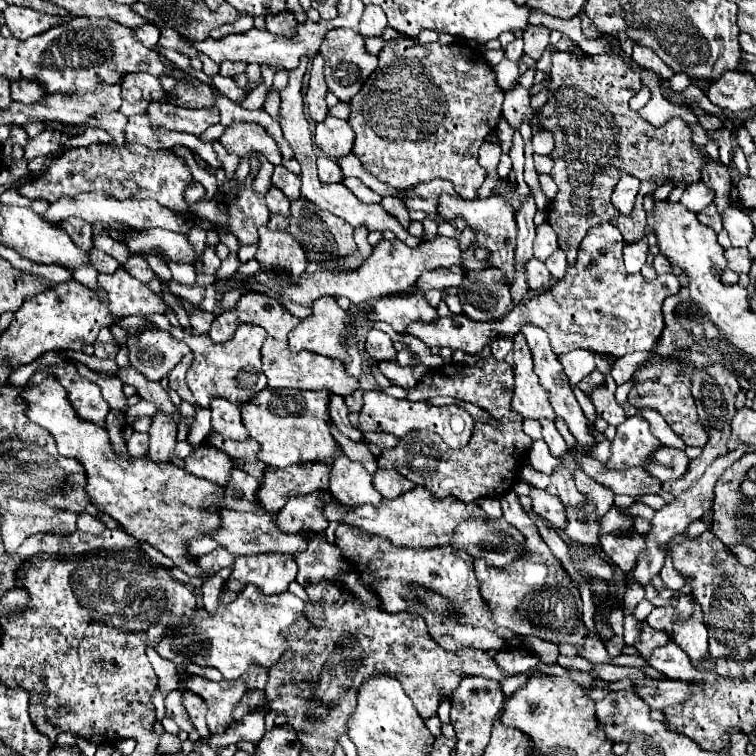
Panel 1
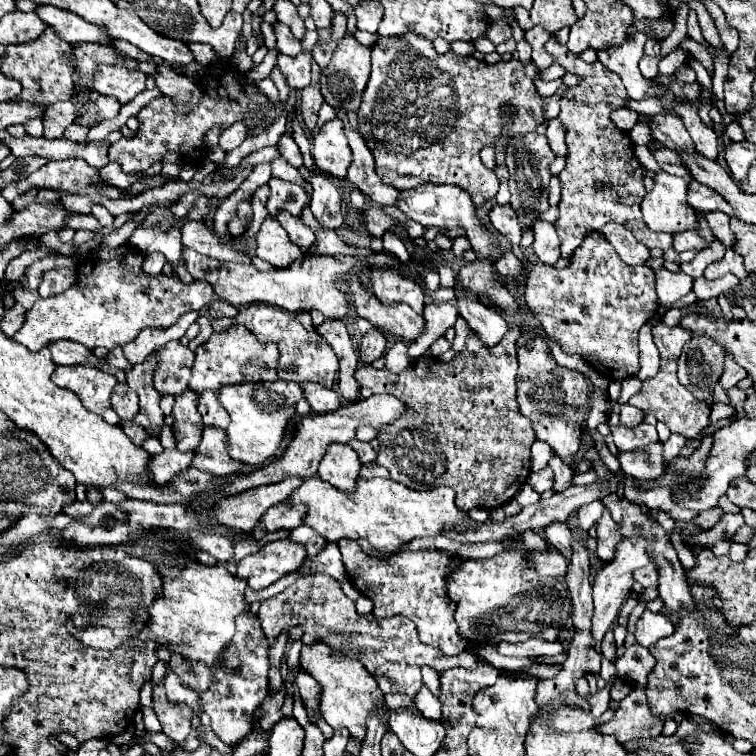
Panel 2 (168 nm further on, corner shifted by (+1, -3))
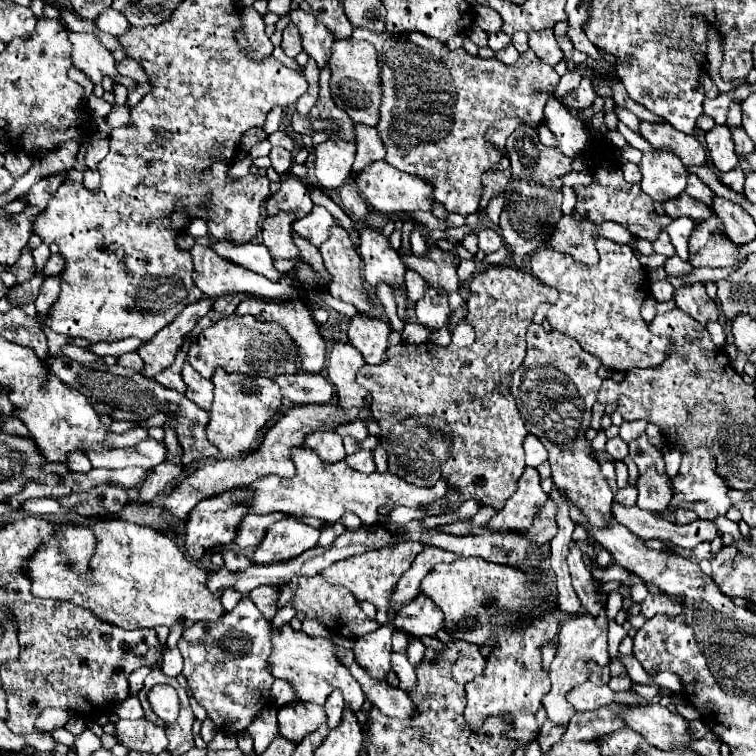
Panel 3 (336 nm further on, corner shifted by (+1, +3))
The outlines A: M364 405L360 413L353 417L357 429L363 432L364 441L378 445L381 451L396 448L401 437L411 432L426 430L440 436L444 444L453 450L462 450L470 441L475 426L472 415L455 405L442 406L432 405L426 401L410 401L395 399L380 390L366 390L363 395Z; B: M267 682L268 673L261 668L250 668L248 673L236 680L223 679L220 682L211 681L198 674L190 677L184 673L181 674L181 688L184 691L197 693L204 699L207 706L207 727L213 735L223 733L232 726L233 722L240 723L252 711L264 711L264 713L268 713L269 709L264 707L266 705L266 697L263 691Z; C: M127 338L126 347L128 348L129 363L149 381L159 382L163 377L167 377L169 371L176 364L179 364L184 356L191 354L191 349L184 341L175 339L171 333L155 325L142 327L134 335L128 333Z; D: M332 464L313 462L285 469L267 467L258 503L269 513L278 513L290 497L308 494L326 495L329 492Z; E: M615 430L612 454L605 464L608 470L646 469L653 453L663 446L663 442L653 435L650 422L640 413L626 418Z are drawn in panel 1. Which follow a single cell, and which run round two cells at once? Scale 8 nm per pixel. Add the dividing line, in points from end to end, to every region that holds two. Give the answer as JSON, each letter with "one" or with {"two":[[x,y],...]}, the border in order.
{"A":{"two":[[363,433],[366,431],[384,431],[391,432],[400,438]]},"B":{"two":[[262,690],[253,689],[249,691],[234,706],[232,709],[233,721]]},"C":"one","D":"one","E":"one"}

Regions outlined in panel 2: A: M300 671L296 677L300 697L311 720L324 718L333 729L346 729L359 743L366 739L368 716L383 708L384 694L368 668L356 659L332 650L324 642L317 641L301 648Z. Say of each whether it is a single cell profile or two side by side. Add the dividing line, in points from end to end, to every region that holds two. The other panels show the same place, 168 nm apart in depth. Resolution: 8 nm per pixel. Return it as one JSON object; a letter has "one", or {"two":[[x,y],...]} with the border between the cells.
{"A":{"two":[[300,671],[307,672],[320,687],[318,694],[318,712],[320,716]]}}

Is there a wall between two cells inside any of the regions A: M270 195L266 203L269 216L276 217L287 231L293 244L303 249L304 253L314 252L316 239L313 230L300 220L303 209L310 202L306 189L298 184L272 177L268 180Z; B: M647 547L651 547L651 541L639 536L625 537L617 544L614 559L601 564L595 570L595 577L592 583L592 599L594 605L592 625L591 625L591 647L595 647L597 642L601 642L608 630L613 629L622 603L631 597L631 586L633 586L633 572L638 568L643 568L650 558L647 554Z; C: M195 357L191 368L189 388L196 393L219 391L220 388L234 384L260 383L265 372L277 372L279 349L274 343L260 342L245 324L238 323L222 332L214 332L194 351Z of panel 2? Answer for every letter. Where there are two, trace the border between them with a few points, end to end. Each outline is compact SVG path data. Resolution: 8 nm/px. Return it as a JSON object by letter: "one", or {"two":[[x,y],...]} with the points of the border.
{"A":{"two":[[276,217],[281,210],[284,210],[292,216],[299,218]]},"B":"one","C":"one"}

